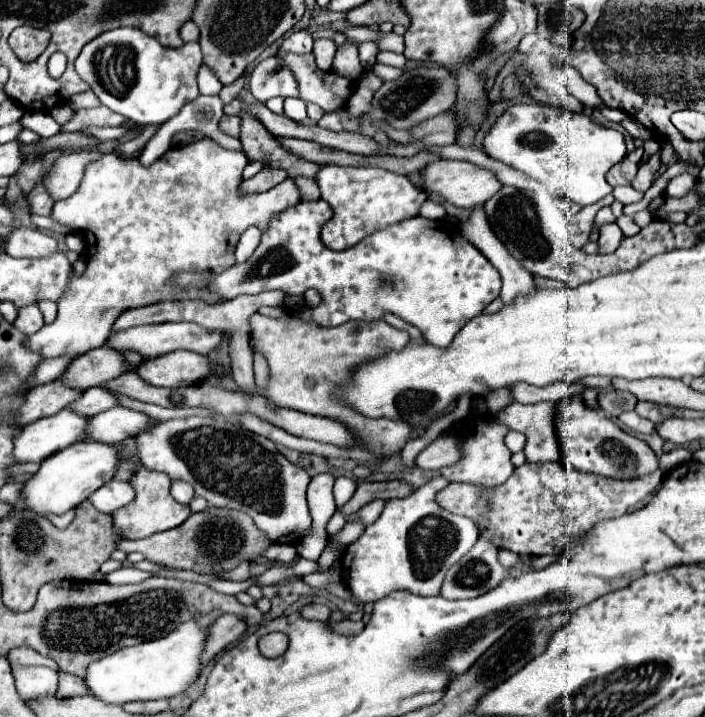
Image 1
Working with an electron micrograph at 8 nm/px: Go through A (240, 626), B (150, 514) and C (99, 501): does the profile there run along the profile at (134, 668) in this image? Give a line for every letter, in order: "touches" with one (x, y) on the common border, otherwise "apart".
A: touches (203, 646)
B: apart
C: apart

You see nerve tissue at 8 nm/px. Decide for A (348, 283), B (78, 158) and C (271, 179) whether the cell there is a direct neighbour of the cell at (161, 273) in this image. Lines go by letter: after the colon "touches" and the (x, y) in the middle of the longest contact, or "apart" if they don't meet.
A: touches (278, 212)
B: touches (81, 179)
C: touches (261, 191)

